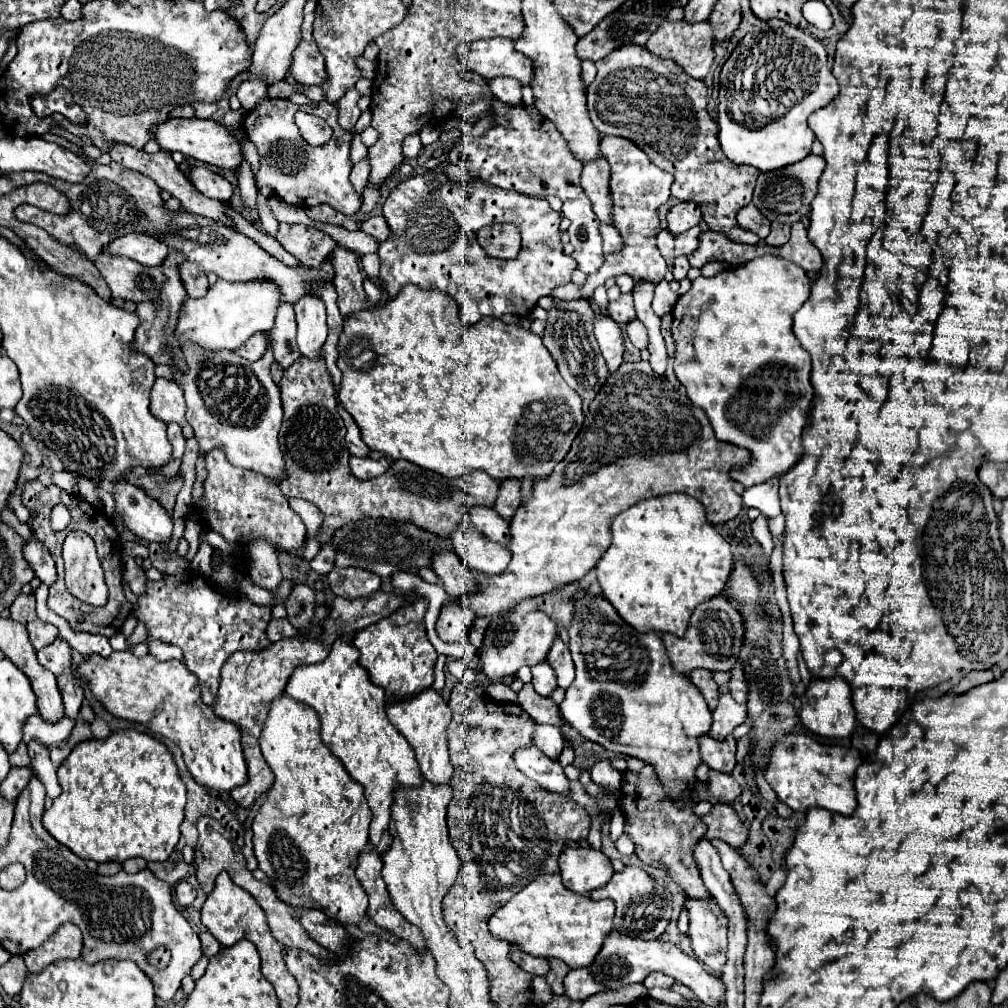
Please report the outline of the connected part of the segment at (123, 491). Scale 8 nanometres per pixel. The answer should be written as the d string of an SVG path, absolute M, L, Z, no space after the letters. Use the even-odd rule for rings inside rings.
M115 483L117 511L123 515L125 527L145 541L169 543L173 533L173 521L169 513L151 499L143 489L133 487L131 483Z

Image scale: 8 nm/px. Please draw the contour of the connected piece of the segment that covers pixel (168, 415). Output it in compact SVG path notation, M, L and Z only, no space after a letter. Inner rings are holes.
M155 379L153 387L151 387L151 413L165 423L169 423L169 421L179 423L183 429L183 435L187 439L193 437L193 431L185 419L183 391L175 381Z

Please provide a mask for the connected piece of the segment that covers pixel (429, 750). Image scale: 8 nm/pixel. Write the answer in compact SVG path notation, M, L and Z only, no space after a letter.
M425 689L423 693L409 697L405 701L389 703L387 717L393 723L393 727L413 747L423 779L427 779L433 785L451 785L453 767L451 767L449 753L447 753L447 733L445 733L447 725L451 723L451 711L449 711L449 705L443 701L443 697L435 689Z

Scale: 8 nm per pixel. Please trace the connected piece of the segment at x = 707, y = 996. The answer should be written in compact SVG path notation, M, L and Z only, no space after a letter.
M611 931L603 943L601 953L597 955L597 959L593 961L593 965L589 969L593 971L595 979L601 979L601 983L609 983L609 989L621 989L623 985L643 983L643 979L649 973L661 971L661 973L677 979L681 985L687 985L689 989L693 989L693 993L705 1005L719 1007L721 999L725 997L725 985L721 983L721 979L717 979L715 975L705 971L705 967L697 959L685 955L675 943L669 943L669 941L631 939L631 937L621 935L619 931Z

